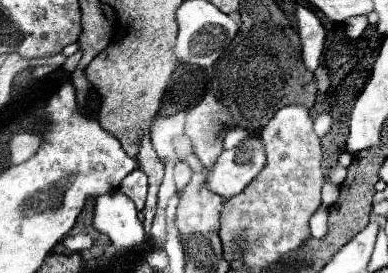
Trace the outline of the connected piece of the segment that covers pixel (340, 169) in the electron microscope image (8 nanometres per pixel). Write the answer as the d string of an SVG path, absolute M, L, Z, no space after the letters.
M333 165L333 167L329 169L329 173L327 173L327 179L329 179L331 183L335 183L335 185L341 185L341 183L345 181L345 175L347 175L347 167L343 167L343 165Z

